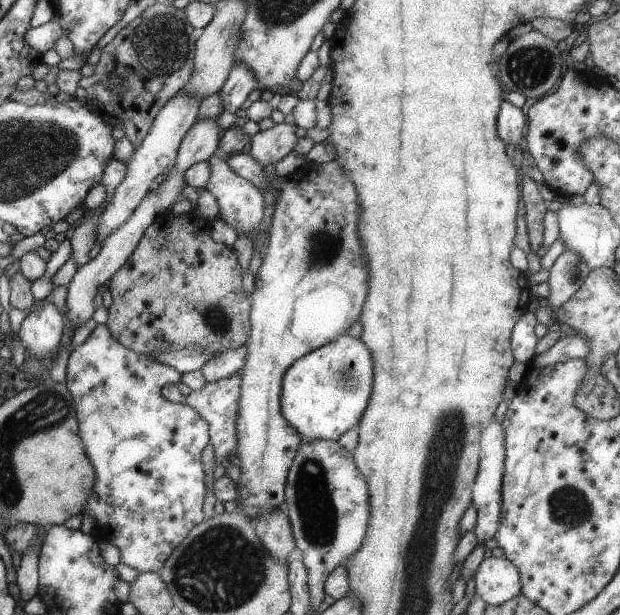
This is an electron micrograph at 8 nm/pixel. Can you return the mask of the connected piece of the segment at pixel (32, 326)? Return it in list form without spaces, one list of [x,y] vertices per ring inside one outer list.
[[[44,298],[20,323],[17,336],[26,350],[27,356],[38,356],[48,360],[51,353],[57,354],[61,340],[63,316],[51,302]]]

